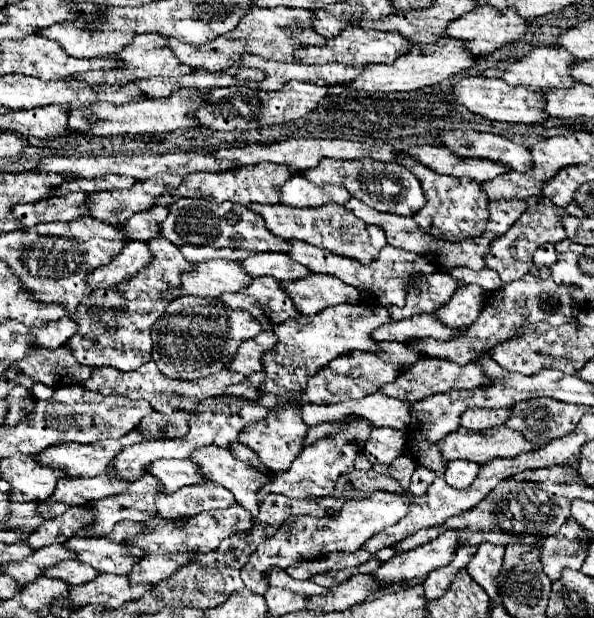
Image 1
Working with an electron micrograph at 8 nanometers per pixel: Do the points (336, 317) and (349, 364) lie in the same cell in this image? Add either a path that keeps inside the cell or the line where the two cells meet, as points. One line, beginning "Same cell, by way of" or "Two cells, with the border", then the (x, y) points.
Two cells, with the border (322, 370), (325, 369), (325, 366), (328, 366), (334, 359), (337, 359), (338, 357), (343, 357), (345, 354), (350, 354), (353, 352), (375, 353)

